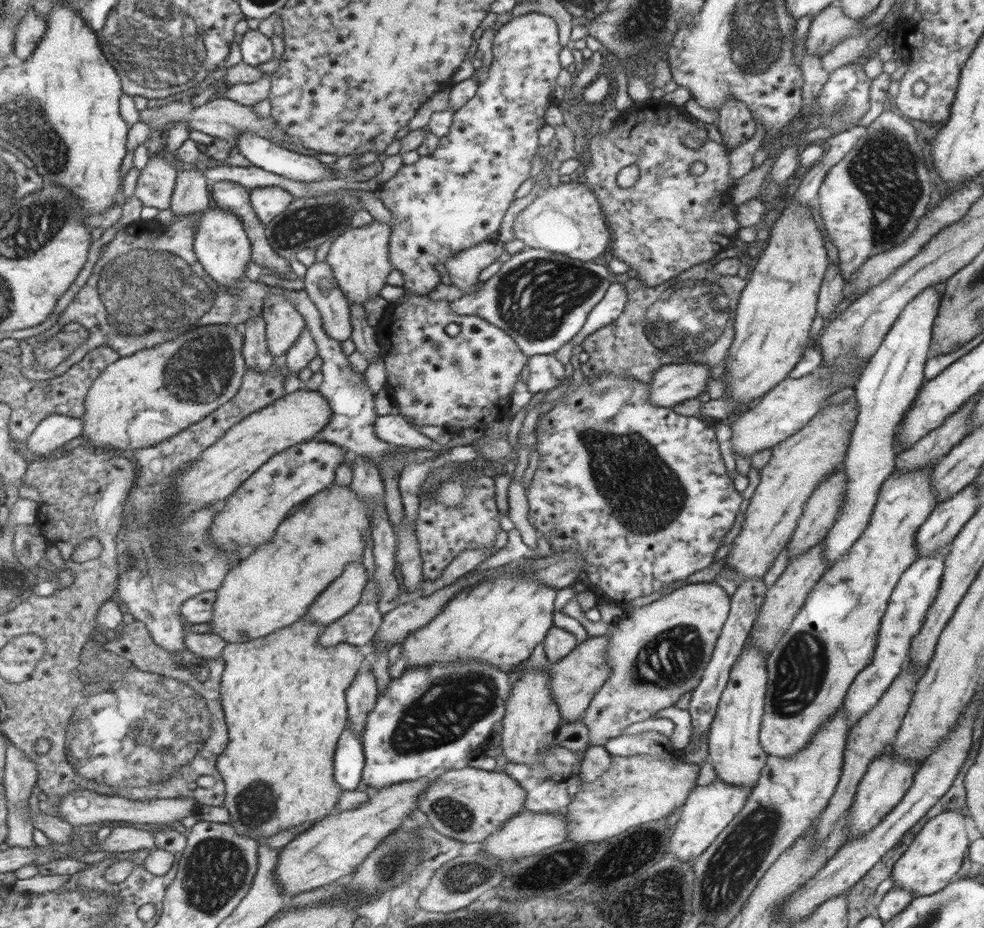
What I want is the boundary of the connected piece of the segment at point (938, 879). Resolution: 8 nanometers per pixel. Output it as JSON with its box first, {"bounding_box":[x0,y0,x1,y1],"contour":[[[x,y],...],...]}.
{"bounding_box":[889,811,968,896],"contour":[[[941,811],[930,818],[917,832],[909,846],[894,862],[889,878],[892,886],[907,889],[913,896],[933,895],[941,891],[955,876],[961,866],[961,860],[968,850],[967,834],[965,834],[965,820],[959,811]]]}

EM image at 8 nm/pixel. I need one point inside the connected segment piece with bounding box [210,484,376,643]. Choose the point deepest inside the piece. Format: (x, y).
(275, 586)

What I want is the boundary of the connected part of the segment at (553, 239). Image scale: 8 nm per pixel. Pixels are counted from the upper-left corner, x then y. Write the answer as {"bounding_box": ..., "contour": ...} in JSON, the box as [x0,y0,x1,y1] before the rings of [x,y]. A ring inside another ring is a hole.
{"bounding_box":[512,182,609,261],"contour":[[[575,182],[548,187],[519,212],[512,228],[515,241],[523,242],[525,248],[537,248],[575,260],[591,261],[601,256],[609,244],[609,232],[595,196],[583,184]]]}

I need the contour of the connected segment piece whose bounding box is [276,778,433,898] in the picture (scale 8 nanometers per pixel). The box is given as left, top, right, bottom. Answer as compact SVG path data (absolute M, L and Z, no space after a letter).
M433 778L414 780L383 788L382 791L369 791L369 798L361 805L352 810L335 812L320 821L315 822L309 829L297 835L291 842L287 843L280 850L279 864L276 868L276 875L280 885L286 890L287 898L327 886L335 880L347 879L359 868L359 864L366 859L366 856L375 850L375 847L386 839L396 828L405 822L409 823L411 811L417 807L418 797L426 791Z

